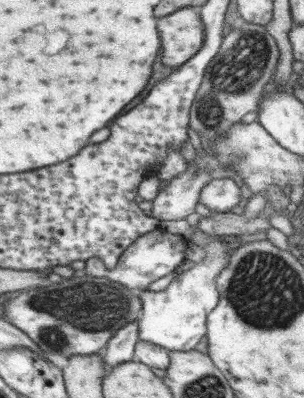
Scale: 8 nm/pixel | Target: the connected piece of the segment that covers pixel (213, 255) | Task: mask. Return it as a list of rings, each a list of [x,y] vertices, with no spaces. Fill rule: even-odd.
[[[218,241],[205,244],[201,247],[205,252],[205,258],[199,262],[186,264],[184,267],[177,270],[176,276],[167,285],[167,288],[162,291],[142,290],[138,292],[138,297],[141,297],[141,317],[138,318],[138,340],[146,341],[157,345],[167,351],[189,351],[199,343],[199,339],[205,335],[205,317],[209,311],[215,307],[218,302],[218,291],[215,287],[215,277],[228,264],[227,246],[225,242]]]

